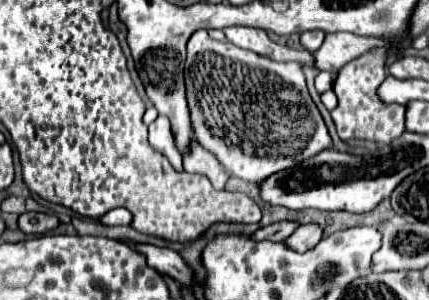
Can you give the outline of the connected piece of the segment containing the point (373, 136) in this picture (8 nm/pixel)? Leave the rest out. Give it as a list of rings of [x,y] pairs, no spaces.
[[[367,50],[363,58],[355,58],[339,70],[337,80],[333,84],[333,92],[337,94],[337,108],[331,112],[331,118],[335,122],[337,134],[341,140],[351,138],[363,138],[363,140],[375,140],[377,144],[389,144],[391,140],[399,138],[405,130],[405,108],[399,104],[385,104],[379,100],[377,88],[383,82],[383,64],[385,64],[385,50]]]

